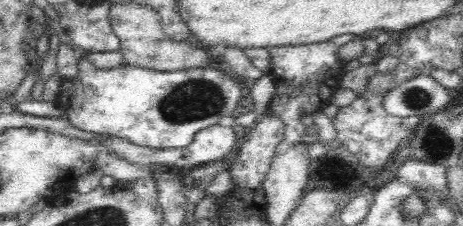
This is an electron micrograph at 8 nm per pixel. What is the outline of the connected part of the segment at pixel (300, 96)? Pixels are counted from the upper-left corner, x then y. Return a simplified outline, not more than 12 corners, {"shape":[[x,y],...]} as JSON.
{"shape":[[344,34],[268,49],[274,94],[257,121],[285,125],[302,143],[302,117],[331,104],[348,62]]}

